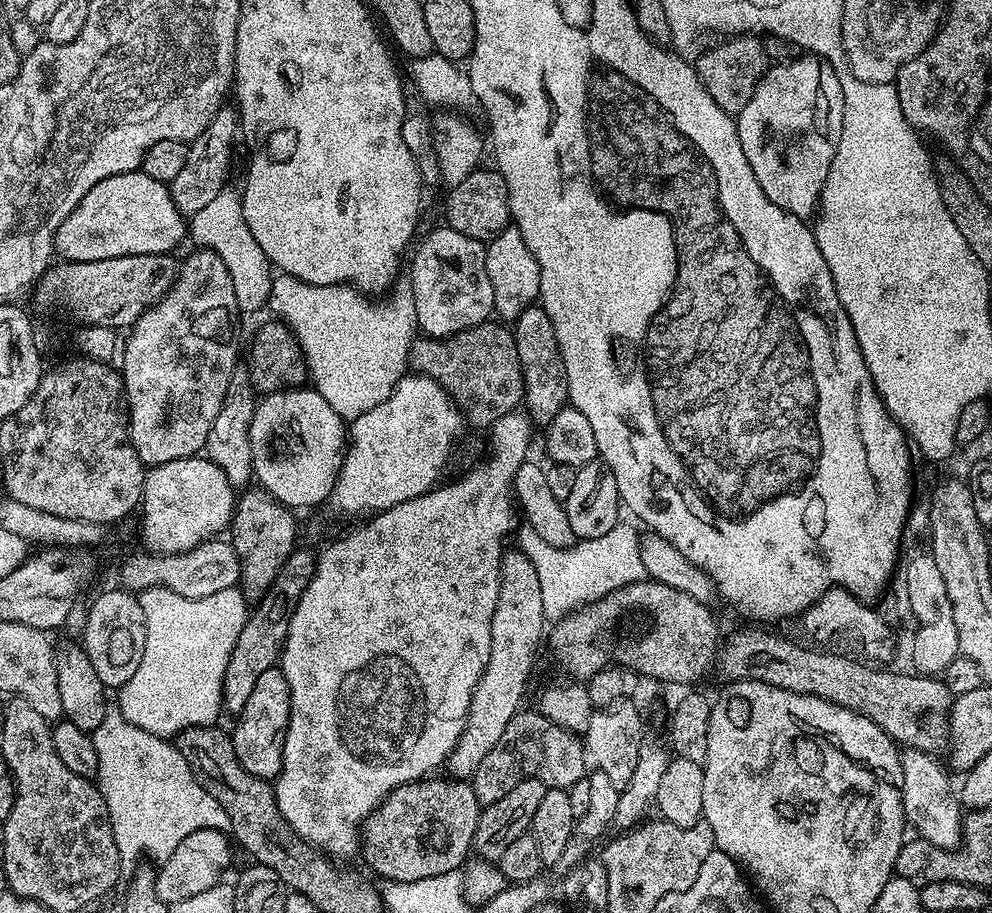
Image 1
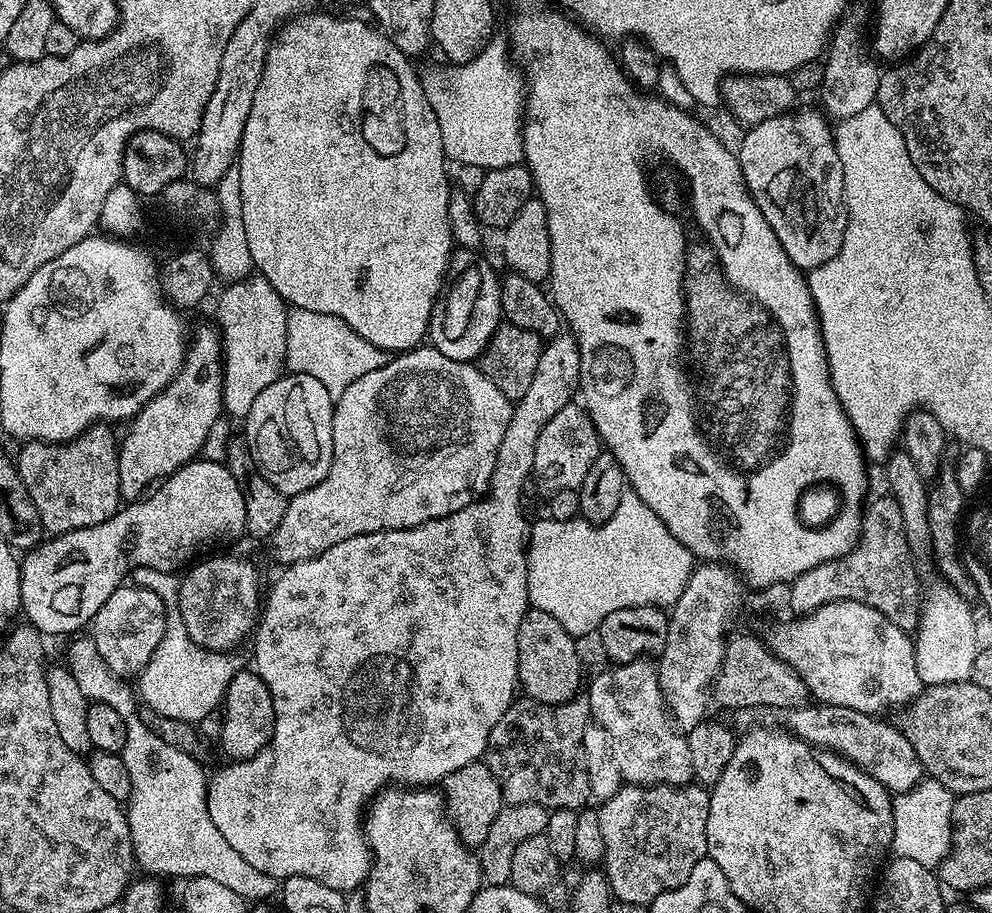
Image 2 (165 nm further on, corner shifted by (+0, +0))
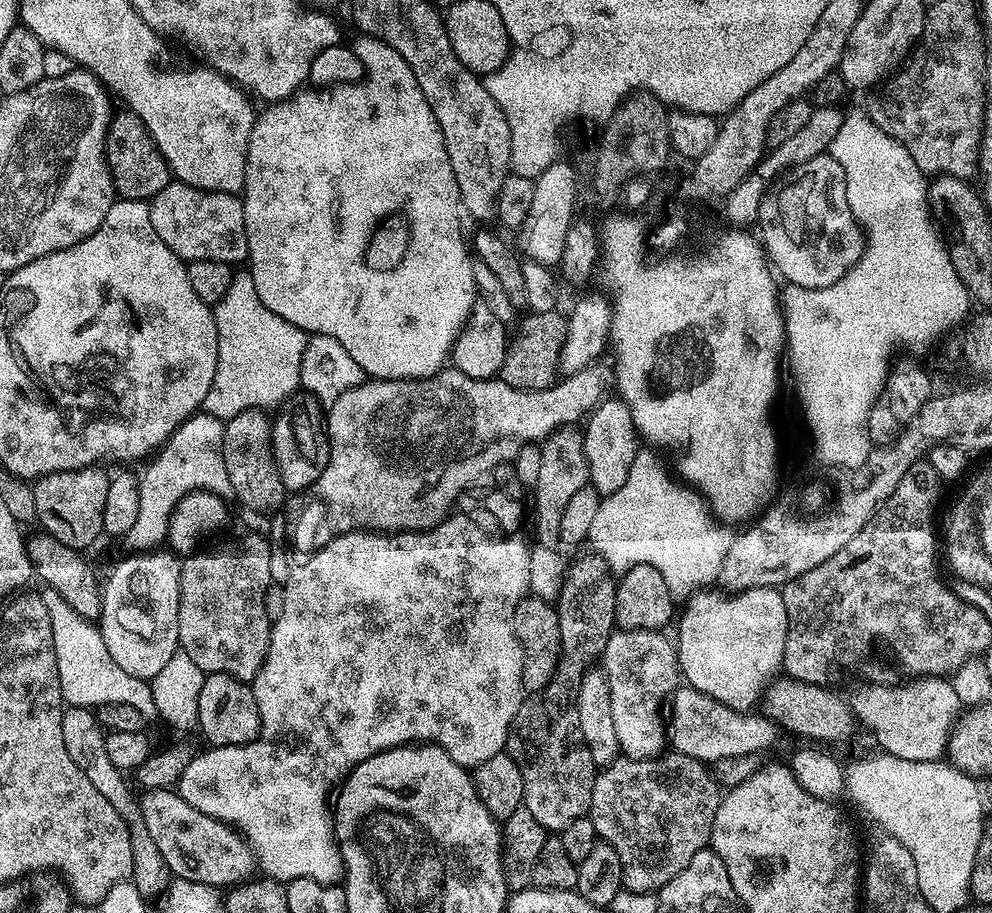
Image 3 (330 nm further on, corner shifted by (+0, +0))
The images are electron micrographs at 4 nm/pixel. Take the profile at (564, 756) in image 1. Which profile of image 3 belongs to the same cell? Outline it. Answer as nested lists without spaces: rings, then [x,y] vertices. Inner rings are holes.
[[[599,554],[580,556],[566,568],[560,594],[554,601],[558,614],[558,634],[560,635],[560,657],[556,663],[550,682],[542,690],[525,695],[520,704],[518,714],[508,731],[506,751],[514,762],[518,762],[518,770],[522,774],[522,790],[524,791],[523,807],[538,818],[538,822],[549,833],[558,834],[570,822],[578,822],[578,818],[588,816],[592,807],[592,791],[598,765],[590,758],[590,750],[582,738],[582,730],[578,726],[578,686],[584,673],[590,666],[591,656],[603,657],[604,647],[610,634],[617,627],[616,622],[616,585],[617,577],[609,568],[607,561]]]

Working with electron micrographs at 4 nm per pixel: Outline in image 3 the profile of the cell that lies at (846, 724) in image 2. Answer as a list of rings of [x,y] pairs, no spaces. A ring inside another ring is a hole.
[[[687,686],[677,687],[670,697],[670,708],[671,704],[672,713],[666,716],[667,743],[695,760],[715,762],[738,754],[754,754],[770,747],[778,735],[776,725],[767,716],[735,712]]]

